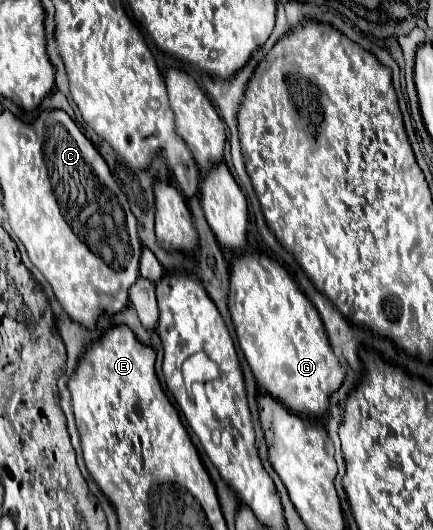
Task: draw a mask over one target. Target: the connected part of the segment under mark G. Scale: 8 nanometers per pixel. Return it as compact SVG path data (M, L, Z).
M263 254L239 256L231 270L229 310L257 384L295 414L323 416L329 396L345 380L345 368L331 350L319 312L289 272Z

